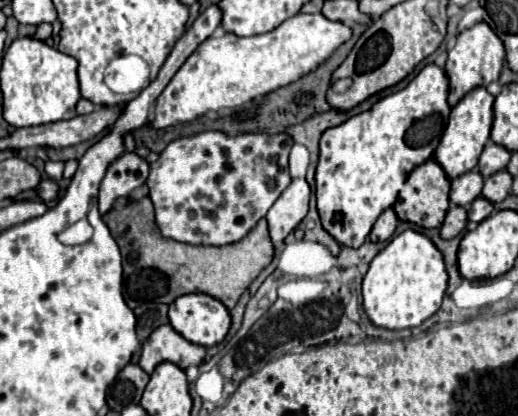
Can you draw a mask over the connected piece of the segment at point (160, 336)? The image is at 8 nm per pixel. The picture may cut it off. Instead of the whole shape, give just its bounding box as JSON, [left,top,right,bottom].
[140,325,206,373]

